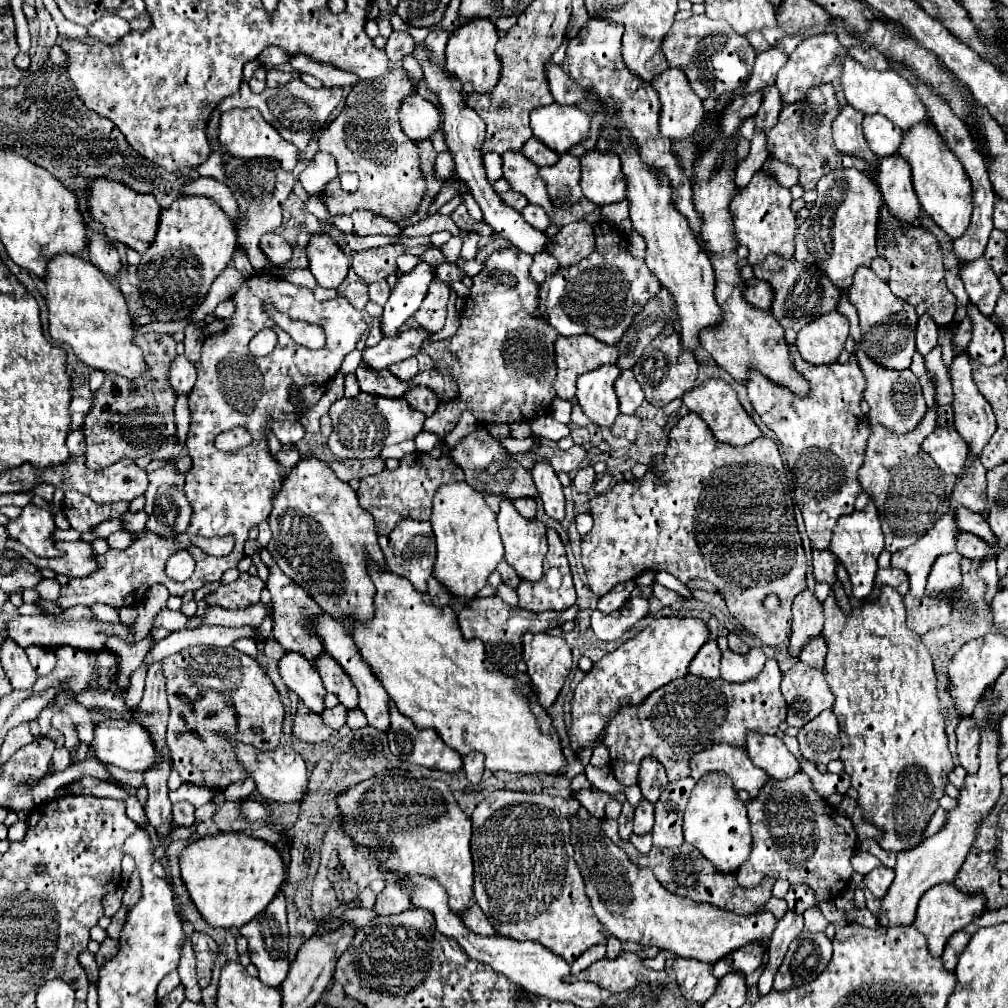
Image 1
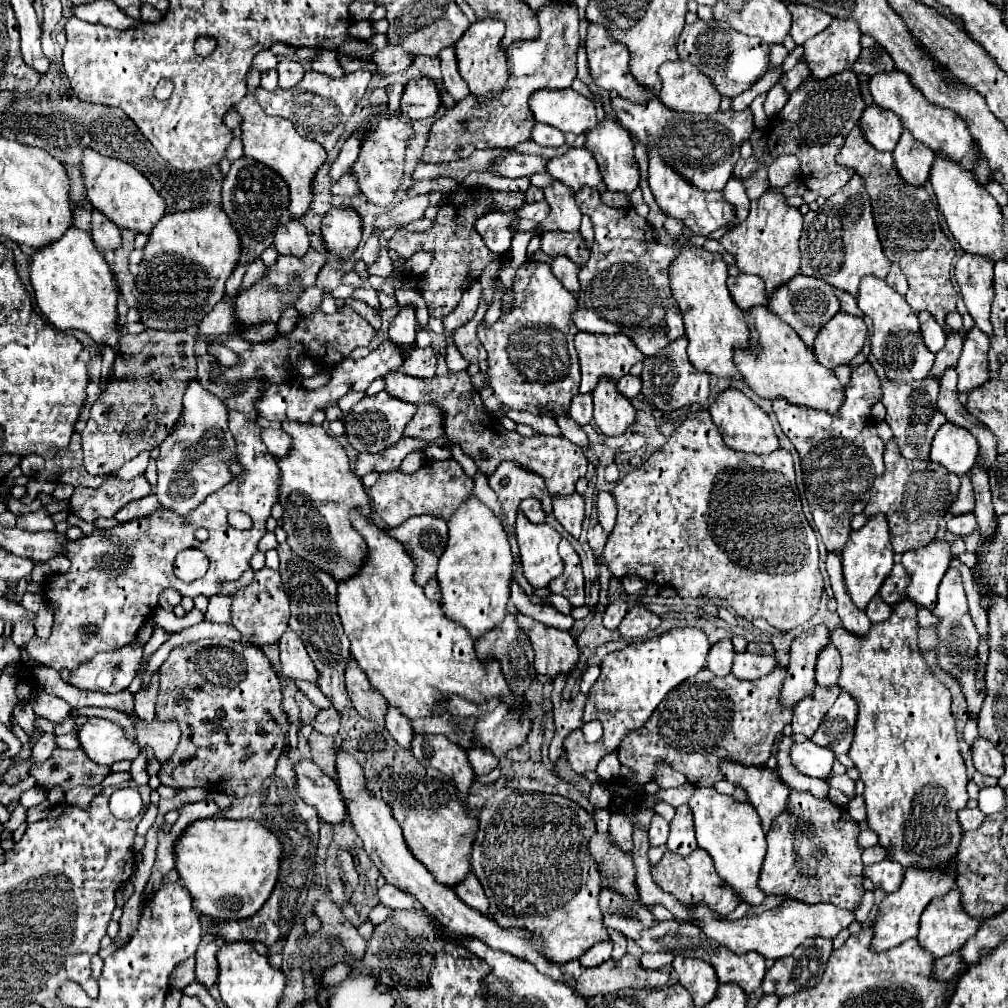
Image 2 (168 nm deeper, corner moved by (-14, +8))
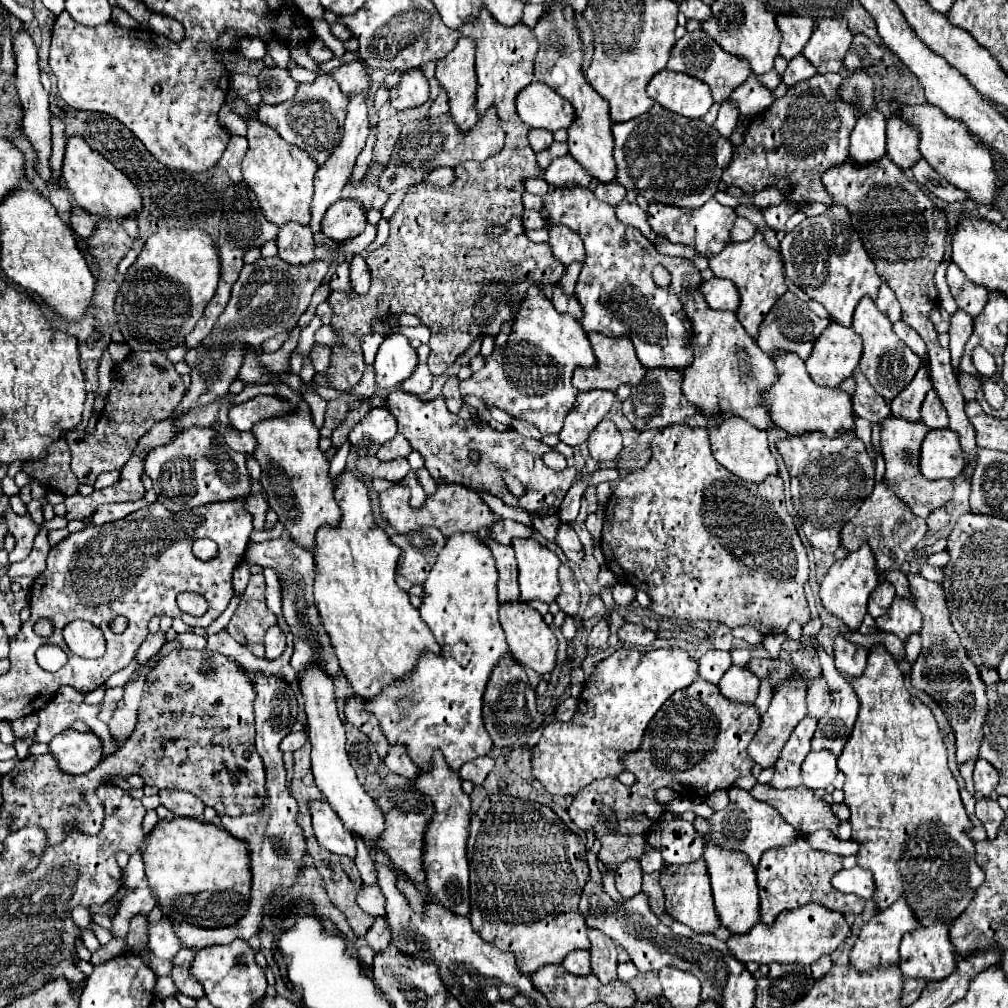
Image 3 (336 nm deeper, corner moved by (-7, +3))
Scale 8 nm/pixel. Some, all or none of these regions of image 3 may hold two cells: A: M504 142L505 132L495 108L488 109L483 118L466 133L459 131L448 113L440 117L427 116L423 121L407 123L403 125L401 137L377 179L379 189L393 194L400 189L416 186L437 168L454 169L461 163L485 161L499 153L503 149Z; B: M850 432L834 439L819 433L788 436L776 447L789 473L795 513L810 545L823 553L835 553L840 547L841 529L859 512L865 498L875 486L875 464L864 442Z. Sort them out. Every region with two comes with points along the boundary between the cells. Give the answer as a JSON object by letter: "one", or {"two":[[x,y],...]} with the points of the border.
{"A":"one","B":"one"}

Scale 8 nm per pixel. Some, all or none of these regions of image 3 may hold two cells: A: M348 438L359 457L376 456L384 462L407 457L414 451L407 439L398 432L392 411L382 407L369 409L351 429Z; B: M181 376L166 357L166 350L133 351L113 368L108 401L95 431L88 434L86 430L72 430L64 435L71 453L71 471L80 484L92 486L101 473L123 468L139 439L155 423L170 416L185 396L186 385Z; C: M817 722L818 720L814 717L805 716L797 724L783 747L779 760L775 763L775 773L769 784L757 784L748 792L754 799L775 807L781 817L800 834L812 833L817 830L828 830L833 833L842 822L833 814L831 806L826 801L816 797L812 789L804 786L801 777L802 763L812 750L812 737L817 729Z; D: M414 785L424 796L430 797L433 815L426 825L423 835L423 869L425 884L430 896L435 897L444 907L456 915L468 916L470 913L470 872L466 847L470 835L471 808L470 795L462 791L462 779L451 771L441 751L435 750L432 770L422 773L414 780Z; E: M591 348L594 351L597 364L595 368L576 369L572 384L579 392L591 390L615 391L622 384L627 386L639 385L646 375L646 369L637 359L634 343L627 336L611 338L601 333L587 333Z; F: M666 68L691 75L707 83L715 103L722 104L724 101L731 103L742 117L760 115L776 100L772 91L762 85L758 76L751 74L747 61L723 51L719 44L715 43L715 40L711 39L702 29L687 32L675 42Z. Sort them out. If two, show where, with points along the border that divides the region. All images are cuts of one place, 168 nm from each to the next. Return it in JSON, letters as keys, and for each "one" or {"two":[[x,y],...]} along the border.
{"A":{"two":[[398,432],[376,451],[376,455]]},"B":"one","C":{"two":[[768,784],[779,789],[803,786]]},"D":"one","E":"one","F":{"two":[[752,74],[738,87],[727,100]]}}

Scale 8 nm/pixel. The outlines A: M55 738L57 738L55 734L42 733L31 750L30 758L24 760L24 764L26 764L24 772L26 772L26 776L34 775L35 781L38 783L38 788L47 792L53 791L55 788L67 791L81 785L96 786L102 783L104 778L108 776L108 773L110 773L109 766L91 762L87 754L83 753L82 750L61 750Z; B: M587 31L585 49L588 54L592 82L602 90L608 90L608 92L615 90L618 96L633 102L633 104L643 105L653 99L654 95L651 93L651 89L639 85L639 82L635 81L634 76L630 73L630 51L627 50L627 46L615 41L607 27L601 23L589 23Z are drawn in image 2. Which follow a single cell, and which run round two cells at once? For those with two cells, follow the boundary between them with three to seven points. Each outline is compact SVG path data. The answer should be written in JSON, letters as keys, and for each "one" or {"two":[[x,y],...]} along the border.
{"A":{"two":[[58,746],[44,761],[35,764],[28,771],[29,774]]},"B":"one"}

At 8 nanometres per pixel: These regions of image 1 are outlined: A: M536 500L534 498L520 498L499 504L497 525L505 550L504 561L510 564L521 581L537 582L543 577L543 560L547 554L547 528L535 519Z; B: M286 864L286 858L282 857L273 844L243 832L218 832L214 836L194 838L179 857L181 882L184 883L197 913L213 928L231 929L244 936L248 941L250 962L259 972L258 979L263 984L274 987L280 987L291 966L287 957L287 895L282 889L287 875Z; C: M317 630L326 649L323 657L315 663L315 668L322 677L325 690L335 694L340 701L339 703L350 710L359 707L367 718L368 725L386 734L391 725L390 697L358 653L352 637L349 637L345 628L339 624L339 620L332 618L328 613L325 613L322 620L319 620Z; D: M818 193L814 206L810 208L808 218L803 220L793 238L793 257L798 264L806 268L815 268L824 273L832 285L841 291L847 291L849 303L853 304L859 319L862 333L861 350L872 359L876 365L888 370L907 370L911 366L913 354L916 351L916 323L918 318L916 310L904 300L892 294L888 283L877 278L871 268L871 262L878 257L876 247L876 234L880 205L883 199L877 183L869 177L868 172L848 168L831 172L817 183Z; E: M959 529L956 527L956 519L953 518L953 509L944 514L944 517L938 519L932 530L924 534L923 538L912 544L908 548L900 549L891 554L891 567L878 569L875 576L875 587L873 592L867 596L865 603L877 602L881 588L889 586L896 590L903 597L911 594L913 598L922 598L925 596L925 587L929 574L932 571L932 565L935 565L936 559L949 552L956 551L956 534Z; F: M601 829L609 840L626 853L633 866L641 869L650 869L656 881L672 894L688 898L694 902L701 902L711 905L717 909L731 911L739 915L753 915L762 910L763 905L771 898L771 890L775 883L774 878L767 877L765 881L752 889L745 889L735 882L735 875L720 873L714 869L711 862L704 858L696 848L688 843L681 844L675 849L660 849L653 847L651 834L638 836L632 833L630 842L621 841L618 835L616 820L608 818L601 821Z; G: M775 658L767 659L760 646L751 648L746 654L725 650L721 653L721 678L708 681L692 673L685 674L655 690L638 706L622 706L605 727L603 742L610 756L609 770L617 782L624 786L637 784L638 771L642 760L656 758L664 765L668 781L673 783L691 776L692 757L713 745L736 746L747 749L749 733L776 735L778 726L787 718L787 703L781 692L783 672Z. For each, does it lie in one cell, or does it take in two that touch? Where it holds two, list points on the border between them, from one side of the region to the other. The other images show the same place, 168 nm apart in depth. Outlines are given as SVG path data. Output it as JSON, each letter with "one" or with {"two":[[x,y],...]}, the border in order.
{"A":{"two":[[513,501],[515,510],[521,516],[534,519]]},"B":{"two":[[281,889],[262,910],[234,930]]},"C":{"two":[[325,653],[343,669],[353,683],[358,694],[359,706]]},"D":{"two":[[868,267],[862,265],[853,274],[852,281],[846,288],[847,290]]},"E":{"two":[[891,567],[897,567],[907,576],[909,593]]},"F":{"two":[[630,841],[641,853],[647,853],[652,846]]},"G":{"two":[[766,658],[760,673],[748,681],[733,683],[721,678]]}}

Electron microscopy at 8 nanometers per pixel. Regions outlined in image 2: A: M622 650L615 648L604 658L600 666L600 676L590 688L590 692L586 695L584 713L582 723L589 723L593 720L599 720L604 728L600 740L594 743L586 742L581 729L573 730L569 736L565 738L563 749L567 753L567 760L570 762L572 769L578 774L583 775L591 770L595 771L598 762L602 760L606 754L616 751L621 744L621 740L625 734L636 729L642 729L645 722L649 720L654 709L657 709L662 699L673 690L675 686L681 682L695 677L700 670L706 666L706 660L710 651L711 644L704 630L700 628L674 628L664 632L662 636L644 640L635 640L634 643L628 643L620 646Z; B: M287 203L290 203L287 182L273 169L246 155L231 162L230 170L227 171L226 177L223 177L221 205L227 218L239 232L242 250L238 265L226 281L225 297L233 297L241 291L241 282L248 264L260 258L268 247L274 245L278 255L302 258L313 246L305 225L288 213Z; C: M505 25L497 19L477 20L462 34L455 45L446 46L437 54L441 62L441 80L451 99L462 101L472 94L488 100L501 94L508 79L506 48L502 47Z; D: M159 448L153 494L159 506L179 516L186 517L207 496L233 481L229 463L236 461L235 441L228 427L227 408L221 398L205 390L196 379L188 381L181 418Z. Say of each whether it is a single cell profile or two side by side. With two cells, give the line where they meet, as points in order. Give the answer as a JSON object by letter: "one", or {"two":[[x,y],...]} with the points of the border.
{"A":"one","B":{"two":[[291,217],[274,232],[273,244]]},"C":{"two":[[455,45],[454,57],[457,61],[458,73],[471,93]]},"D":"one"}

